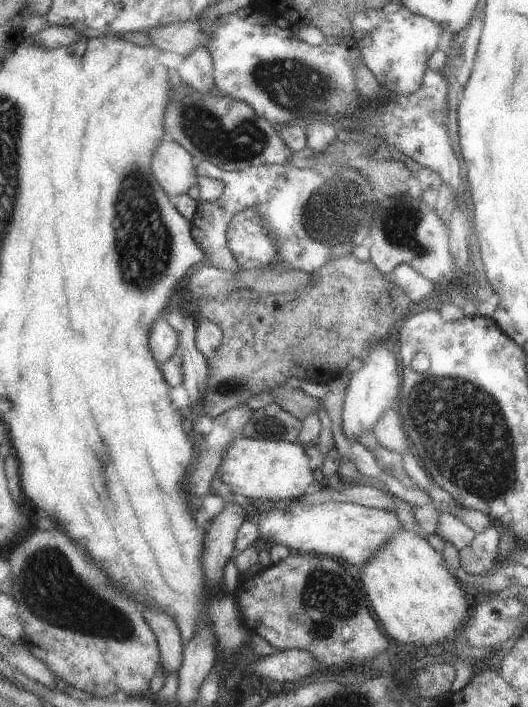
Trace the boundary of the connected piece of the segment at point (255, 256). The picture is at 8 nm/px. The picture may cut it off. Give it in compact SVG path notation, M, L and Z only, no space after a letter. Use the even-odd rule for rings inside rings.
M250 210L236 213L226 231L226 246L241 269L267 269L278 254L277 245L262 228L262 221Z

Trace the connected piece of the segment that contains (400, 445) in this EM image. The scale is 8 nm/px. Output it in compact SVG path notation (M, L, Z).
M396 407L389 408L382 413L372 432L375 441L386 450L399 454L412 451L407 436L402 430L402 421Z

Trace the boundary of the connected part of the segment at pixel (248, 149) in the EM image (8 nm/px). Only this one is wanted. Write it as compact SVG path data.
M177 79L174 80L174 83L171 84L170 88L170 98L168 104L164 109L164 114L162 115L162 122L160 124L160 133L163 137L168 140L173 140L177 142L191 157L197 162L206 161L218 168L221 168L223 171L239 171L244 167L250 165L288 165L292 151L285 145L285 142L280 138L280 135L277 132L277 127L267 120L264 120L262 117L256 116L253 108L248 106L246 103L235 99L234 97L228 95L221 95L217 90L209 91L208 93L199 93L194 89L191 89L187 84L184 84L182 81Z

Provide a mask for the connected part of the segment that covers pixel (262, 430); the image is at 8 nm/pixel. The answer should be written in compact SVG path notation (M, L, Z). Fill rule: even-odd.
M270 403L252 412L240 435L251 439L295 443L299 430L299 420L284 412L277 404Z

